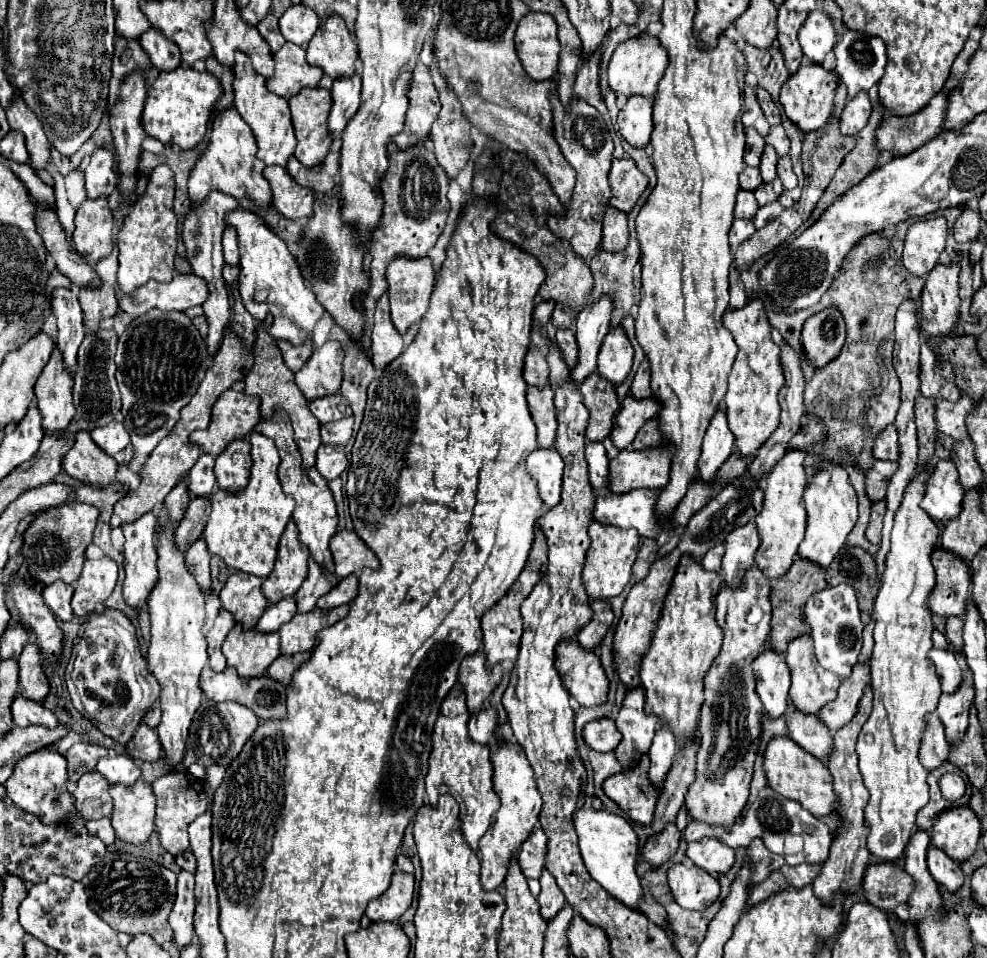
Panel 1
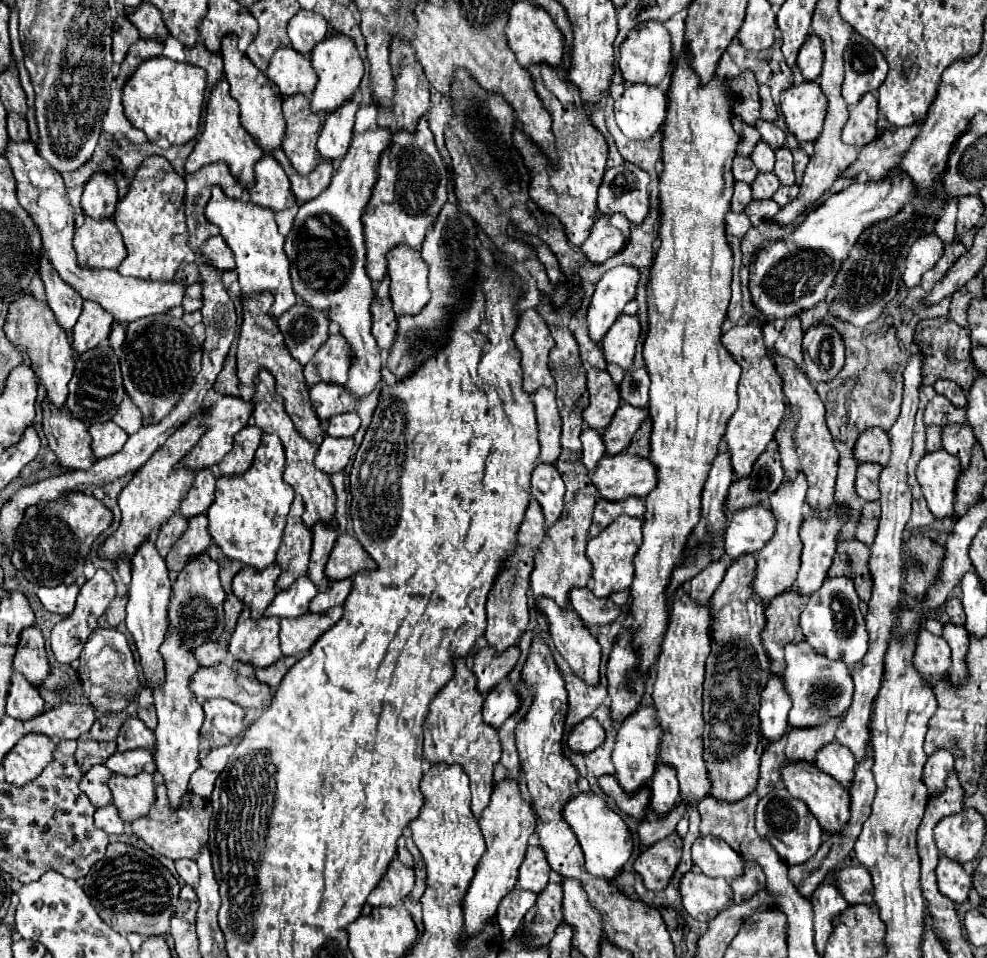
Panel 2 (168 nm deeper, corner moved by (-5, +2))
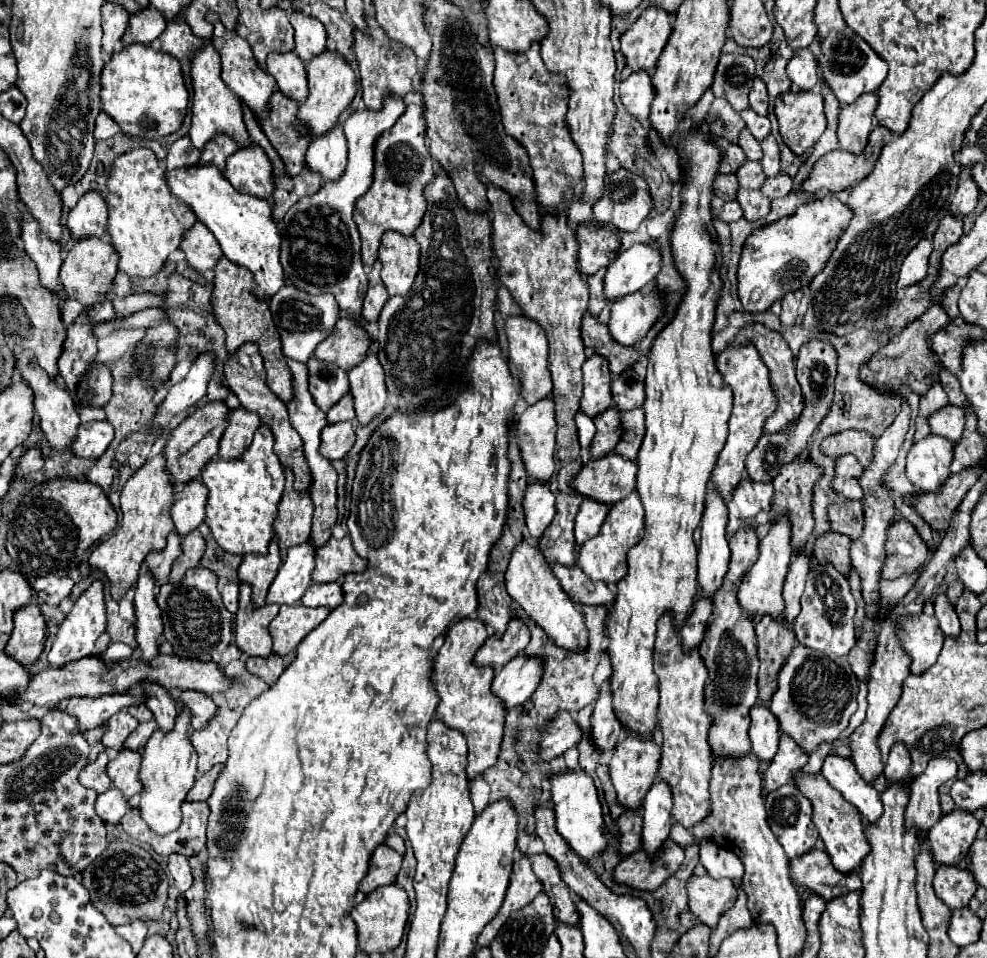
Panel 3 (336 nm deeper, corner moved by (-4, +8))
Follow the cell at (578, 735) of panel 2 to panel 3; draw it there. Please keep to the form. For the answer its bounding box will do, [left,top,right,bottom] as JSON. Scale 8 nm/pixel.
[541,713,583,761]

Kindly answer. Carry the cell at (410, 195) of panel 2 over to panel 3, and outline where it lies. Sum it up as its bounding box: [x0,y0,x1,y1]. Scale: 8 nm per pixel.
[353,105,435,323]

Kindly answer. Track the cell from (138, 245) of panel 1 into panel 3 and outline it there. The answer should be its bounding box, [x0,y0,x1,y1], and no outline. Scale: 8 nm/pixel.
[107,149,195,277]

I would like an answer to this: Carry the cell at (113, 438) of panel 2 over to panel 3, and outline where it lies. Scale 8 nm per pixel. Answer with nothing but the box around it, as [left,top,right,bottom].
[73,419,115,459]

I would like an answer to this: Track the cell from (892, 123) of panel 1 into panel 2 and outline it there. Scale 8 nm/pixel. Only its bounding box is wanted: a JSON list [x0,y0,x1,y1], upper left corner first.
[840,119,920,181]

